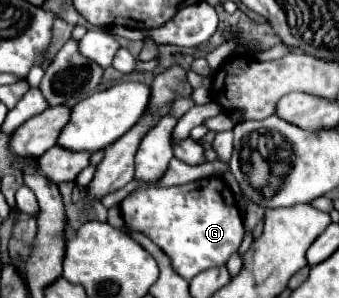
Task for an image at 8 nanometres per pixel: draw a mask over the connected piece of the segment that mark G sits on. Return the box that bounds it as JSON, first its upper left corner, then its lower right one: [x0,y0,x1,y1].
[122,116,244,281]

